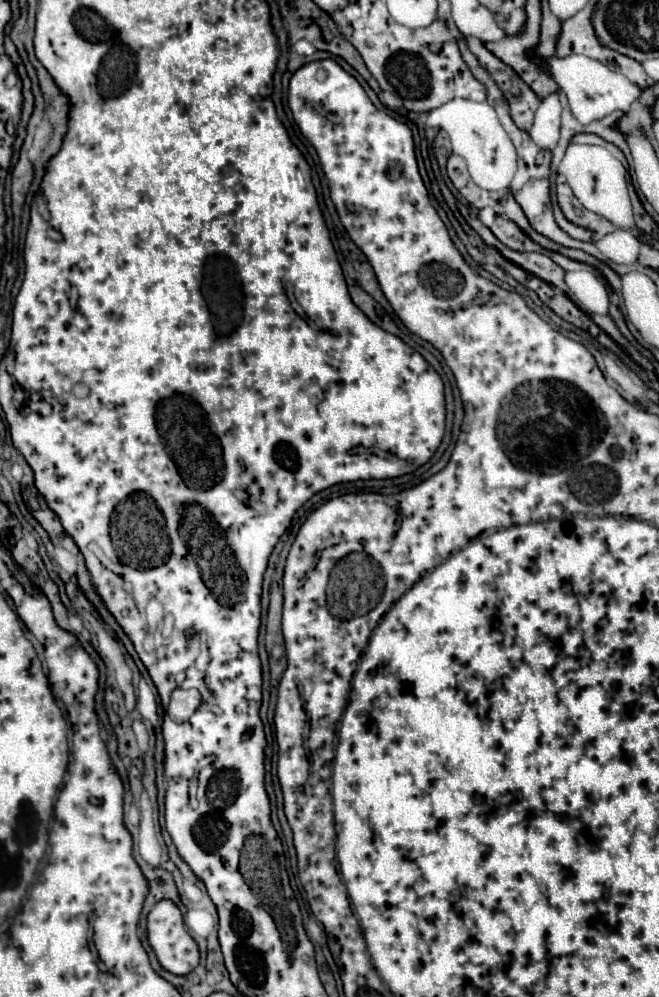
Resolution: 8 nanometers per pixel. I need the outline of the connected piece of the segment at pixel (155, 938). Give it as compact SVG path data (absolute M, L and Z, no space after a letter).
M160 900L150 910L150 914L148 914L148 940L150 940L150 946L156 952L156 958L162 964L162 968L166 968L172 974L184 976L184 974L192 972L198 966L198 962L200 962L198 944L188 934L186 926L184 926L182 912L180 912L180 908L172 900Z

